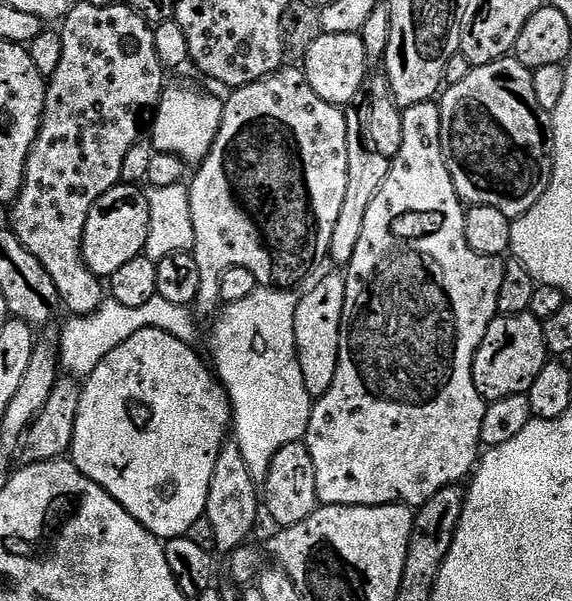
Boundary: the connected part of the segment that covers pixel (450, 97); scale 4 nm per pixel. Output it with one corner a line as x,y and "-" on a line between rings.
503,58
491,64
471,67
469,71
463,80
456,81
450,89
447,87
440,96
440,142
448,174
452,174
458,195
467,205
492,206
513,222
519,216
528,214
528,210
540,202
544,190
548,190
550,185
550,175
554,169
552,116
536,99
536,90
532,87
533,71
520,61

